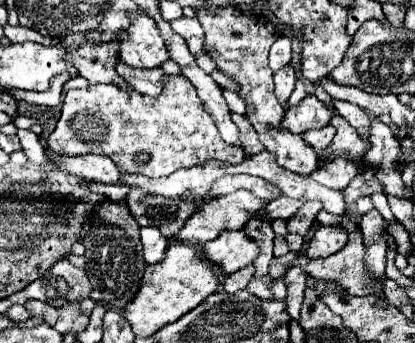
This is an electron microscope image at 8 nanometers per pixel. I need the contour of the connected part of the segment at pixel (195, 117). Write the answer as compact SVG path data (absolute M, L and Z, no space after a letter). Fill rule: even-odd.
M163 75L163 91L153 99L145 97L137 91L127 93L125 89L117 85L89 85L85 89L69 89L63 101L61 119L55 127L55 131L47 139L47 147L59 155L105 155L115 161L121 173L139 173L147 177L167 177L179 169L203 165L209 159L217 159L221 163L225 161L243 161L241 147L231 147L223 143L211 115L203 111L203 105L199 103L199 97L195 95L195 87L191 87L191 81L183 79L183 75ZM149 151L151 161L149 163L137 163L137 153Z

